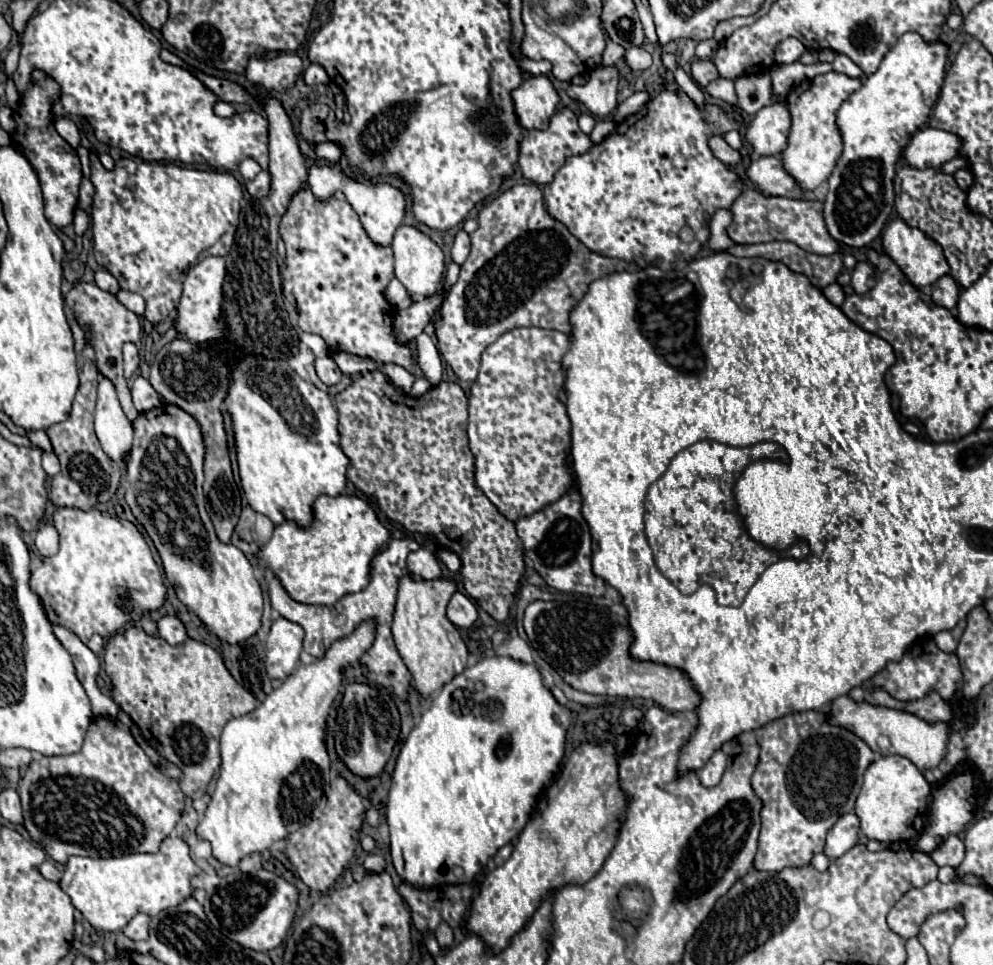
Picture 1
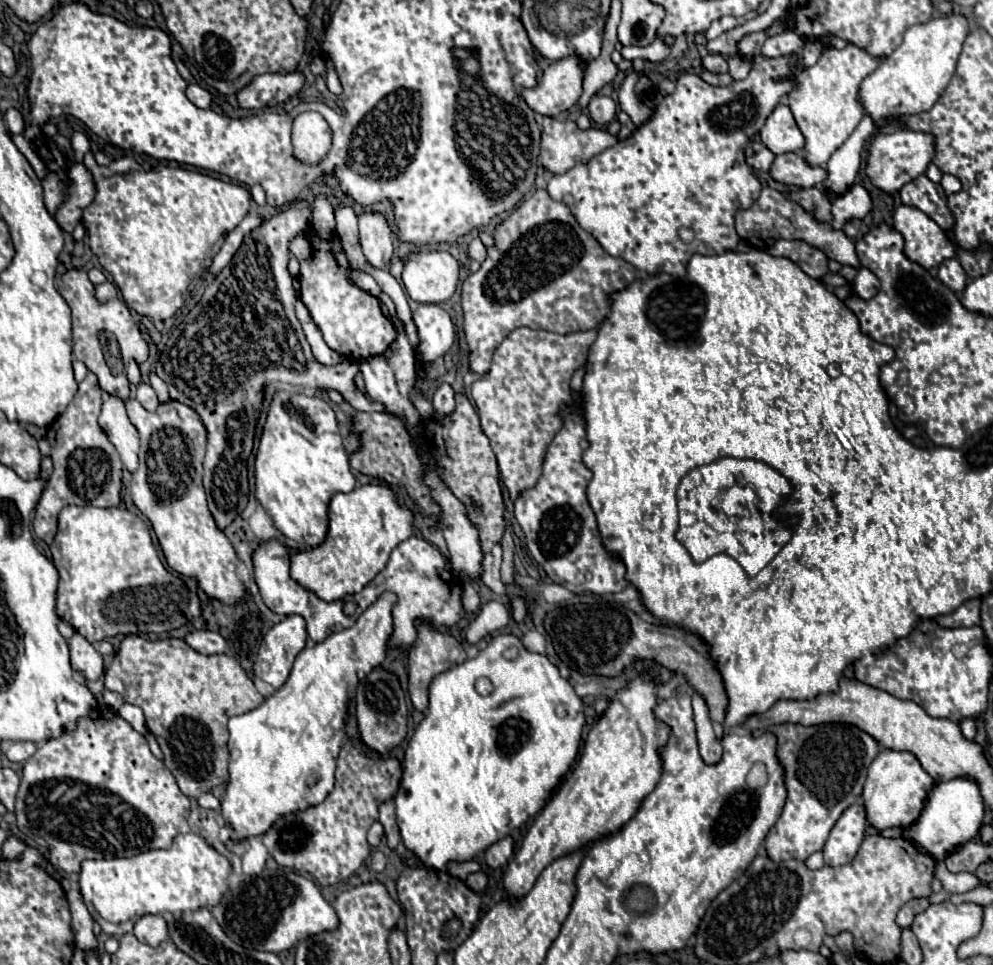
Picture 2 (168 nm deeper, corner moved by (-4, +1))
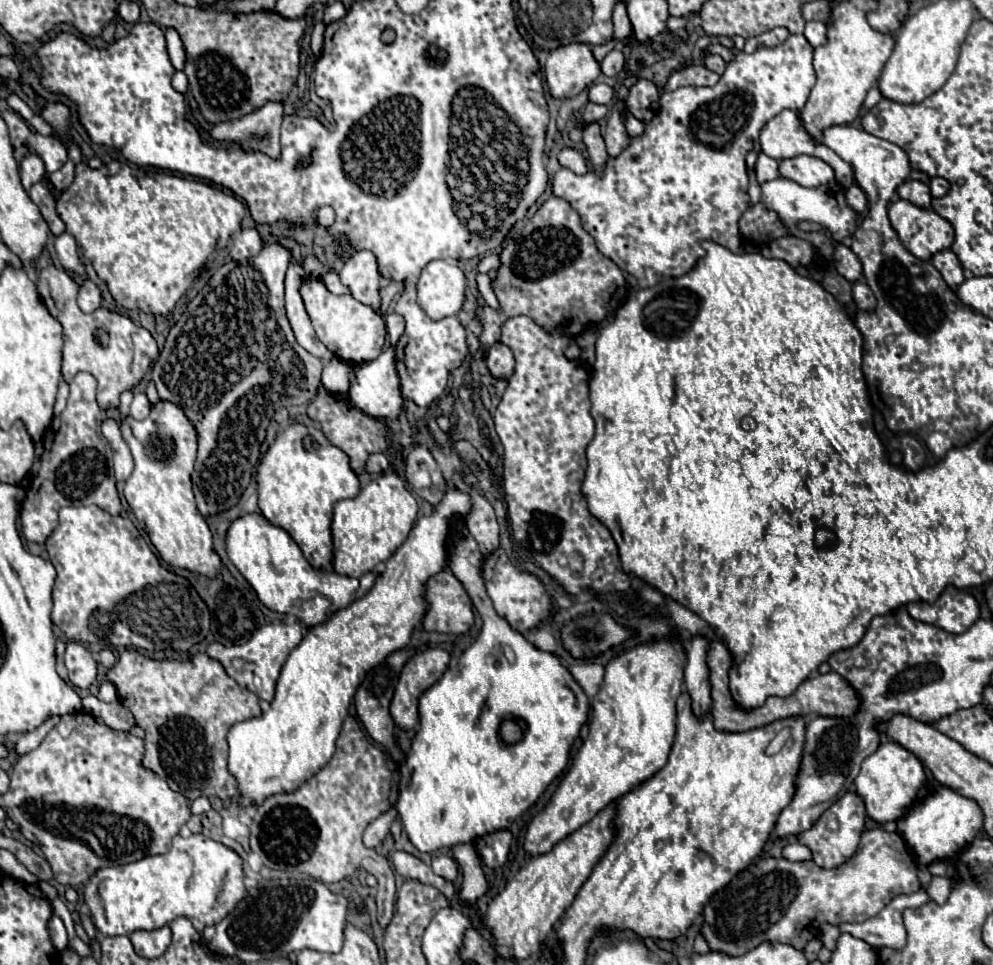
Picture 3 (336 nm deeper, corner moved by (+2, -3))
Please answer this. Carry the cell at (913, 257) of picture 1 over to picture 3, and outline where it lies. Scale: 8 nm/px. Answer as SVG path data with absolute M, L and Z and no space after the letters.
M897 199L889 205L889 219L903 245L919 259L931 259L953 243L951 223L933 209L921 209L911 201Z

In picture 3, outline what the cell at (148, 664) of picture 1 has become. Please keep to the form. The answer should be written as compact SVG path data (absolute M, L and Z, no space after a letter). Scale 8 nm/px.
M125 649L113 669L107 671L105 681L113 683L119 693L119 701L133 713L137 725L145 731L145 757L143 765L169 783L169 787L189 801L205 795L219 799L233 799L239 795L237 779L227 769L227 731L241 721L261 715L259 699L247 689L237 687L223 665L211 659L207 653L197 653L185 661L151 661L135 649Z

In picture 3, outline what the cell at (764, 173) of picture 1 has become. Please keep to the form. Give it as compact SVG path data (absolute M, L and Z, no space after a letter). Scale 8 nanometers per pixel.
M811 155L783 159L779 163L779 173L803 187L817 187L817 185L831 183L835 179L833 169L823 159Z

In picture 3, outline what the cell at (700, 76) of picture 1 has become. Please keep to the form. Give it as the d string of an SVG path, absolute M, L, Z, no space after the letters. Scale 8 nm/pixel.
M707 55L705 57L705 67L711 69L711 71L715 71L717 75L721 75L725 71L725 61L719 55Z

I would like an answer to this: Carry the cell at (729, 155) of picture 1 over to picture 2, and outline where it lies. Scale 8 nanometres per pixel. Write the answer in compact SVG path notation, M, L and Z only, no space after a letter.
M763 147L759 153L747 157L746 161L755 171L769 171L773 159L775 159L775 155Z

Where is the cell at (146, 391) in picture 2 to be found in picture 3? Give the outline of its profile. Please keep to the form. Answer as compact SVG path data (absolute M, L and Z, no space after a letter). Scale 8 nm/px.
M137 391L135 399L131 403L131 417L133 419L145 419L149 415L149 409L151 409L151 403L149 403L147 395L141 393L141 391Z

